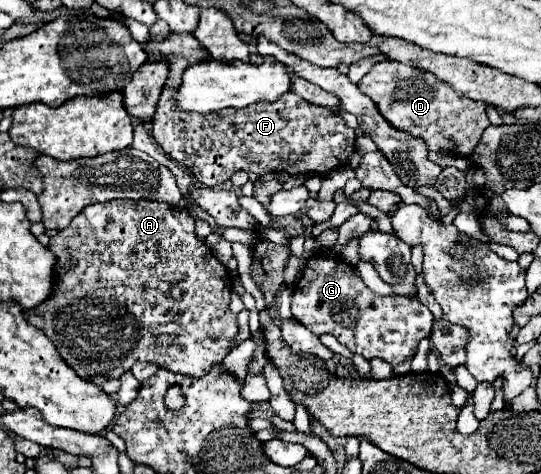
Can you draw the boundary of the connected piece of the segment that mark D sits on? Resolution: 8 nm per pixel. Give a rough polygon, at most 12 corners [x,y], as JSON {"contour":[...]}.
{"contour":[[389,58],[359,88],[429,152],[465,158],[487,104]]}

